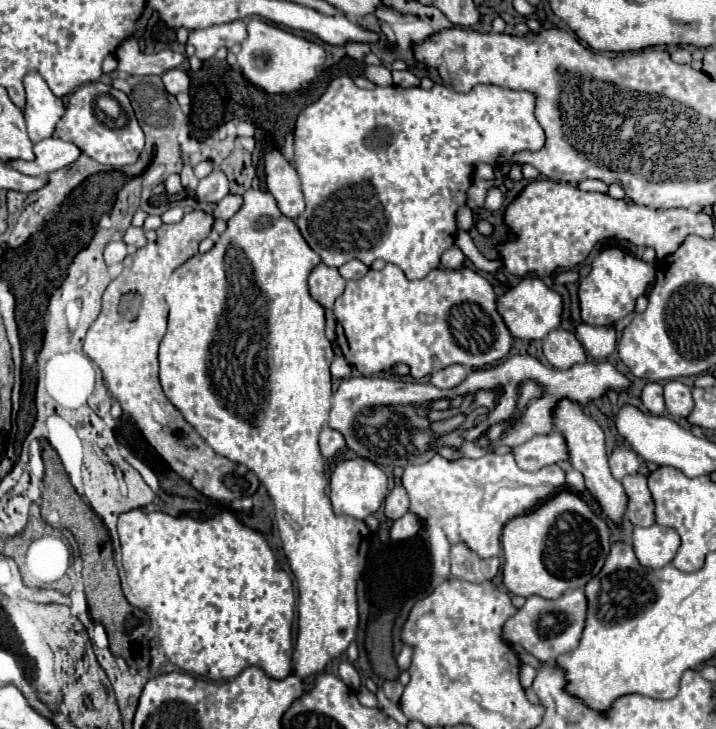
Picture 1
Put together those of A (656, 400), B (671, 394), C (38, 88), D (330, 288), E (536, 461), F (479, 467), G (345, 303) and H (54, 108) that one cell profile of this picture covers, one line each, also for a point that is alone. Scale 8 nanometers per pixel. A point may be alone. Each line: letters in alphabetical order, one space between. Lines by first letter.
A
B
C H
D
E
F
G

